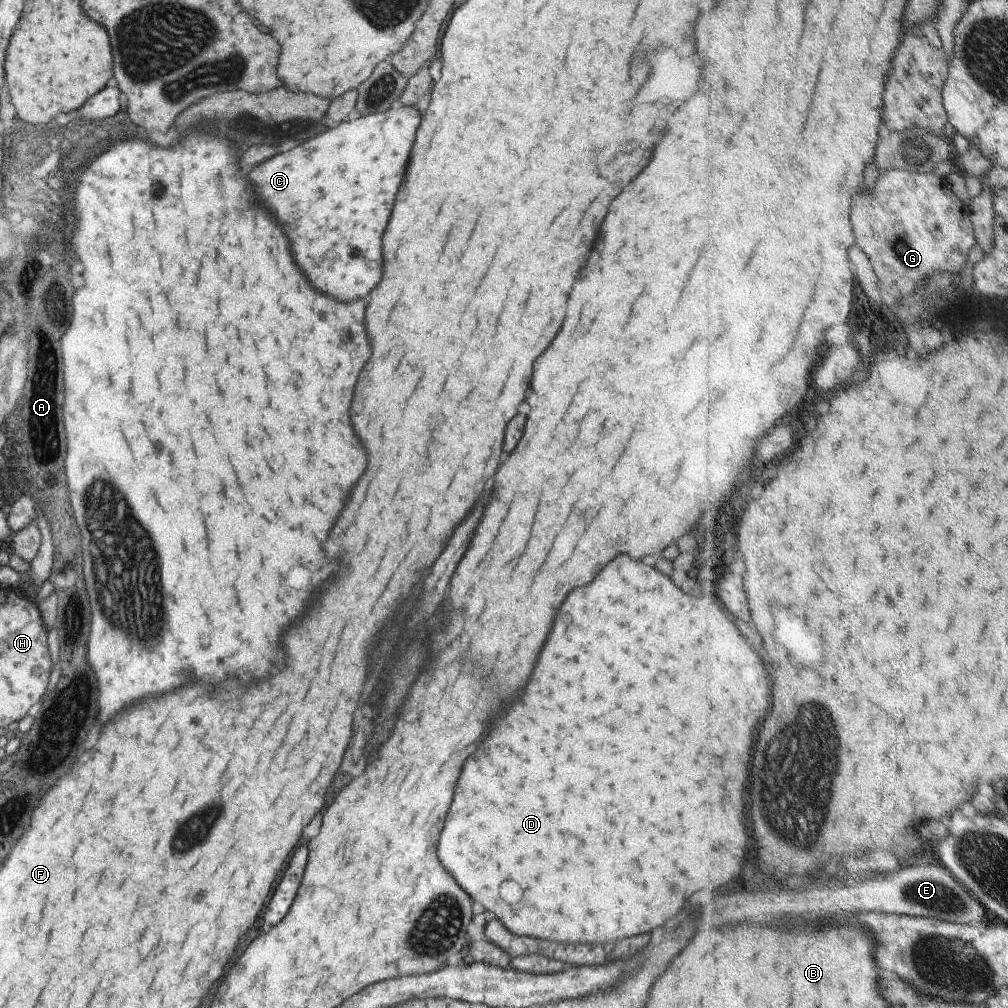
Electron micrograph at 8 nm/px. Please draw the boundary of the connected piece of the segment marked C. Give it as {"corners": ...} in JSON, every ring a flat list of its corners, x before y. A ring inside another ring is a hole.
{"corners":[[407,105,363,117,351,115,337,127,324,128,295,150,273,156,247,174,255,202,261,202,275,222,279,222,291,244,289,252,291,258,295,256,295,266,303,270,305,280,309,276,309,284,321,290,319,294,339,302,353,302,367,296,381,280,381,236,393,208,395,192,403,180,419,122,419,112]]}

